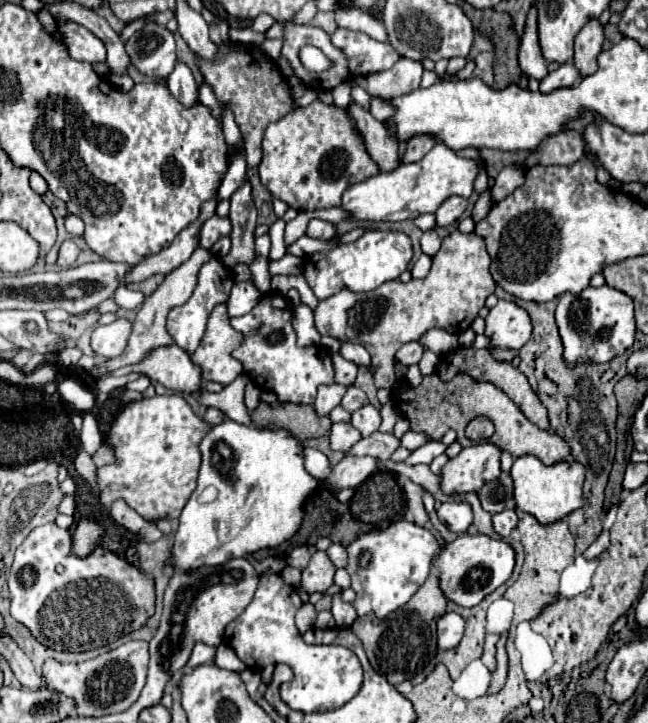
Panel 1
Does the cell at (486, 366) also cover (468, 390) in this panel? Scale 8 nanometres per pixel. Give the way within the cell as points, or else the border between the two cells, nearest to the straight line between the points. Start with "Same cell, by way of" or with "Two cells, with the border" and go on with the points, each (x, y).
Two cells, with the border (436, 373), (446, 382), (450, 381), (457, 373), (466, 373), (475, 381), (491, 382), (501, 391), (504, 391), (507, 397), (521, 411)

